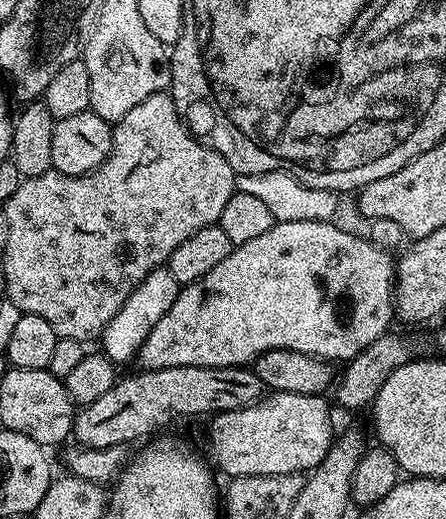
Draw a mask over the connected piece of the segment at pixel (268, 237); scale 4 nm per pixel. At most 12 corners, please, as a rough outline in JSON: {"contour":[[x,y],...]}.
{"contour":[[276,221],[183,286],[141,370],[347,363],[394,321],[398,265]]}

